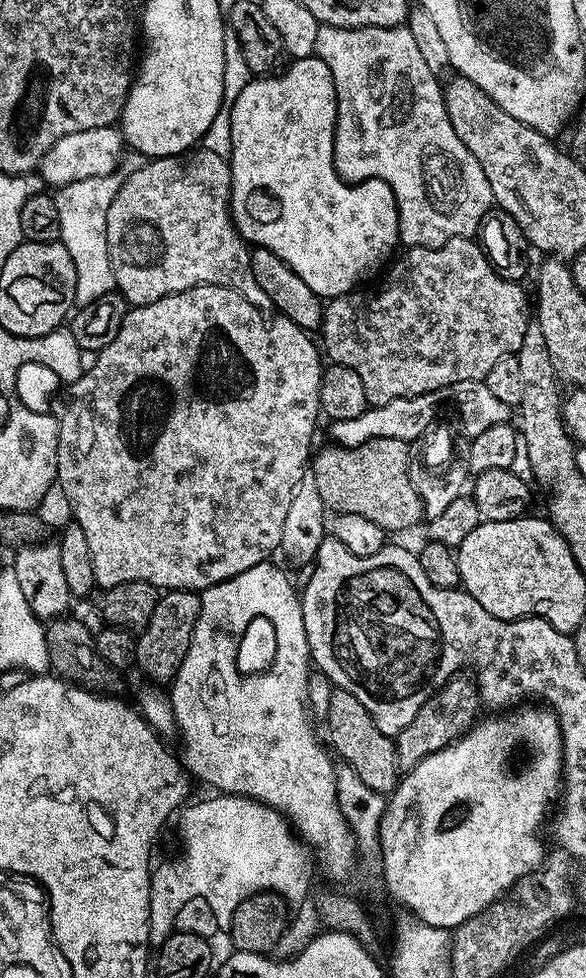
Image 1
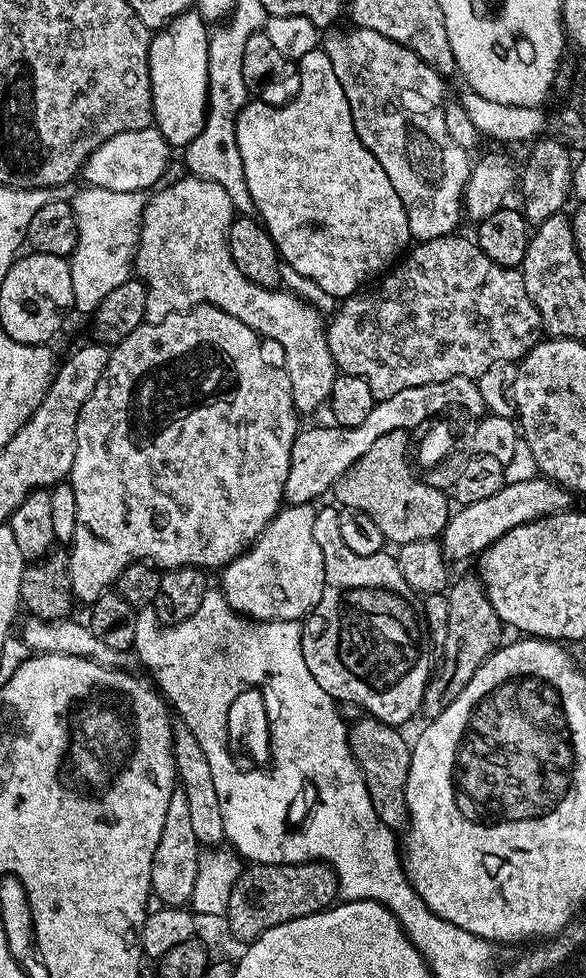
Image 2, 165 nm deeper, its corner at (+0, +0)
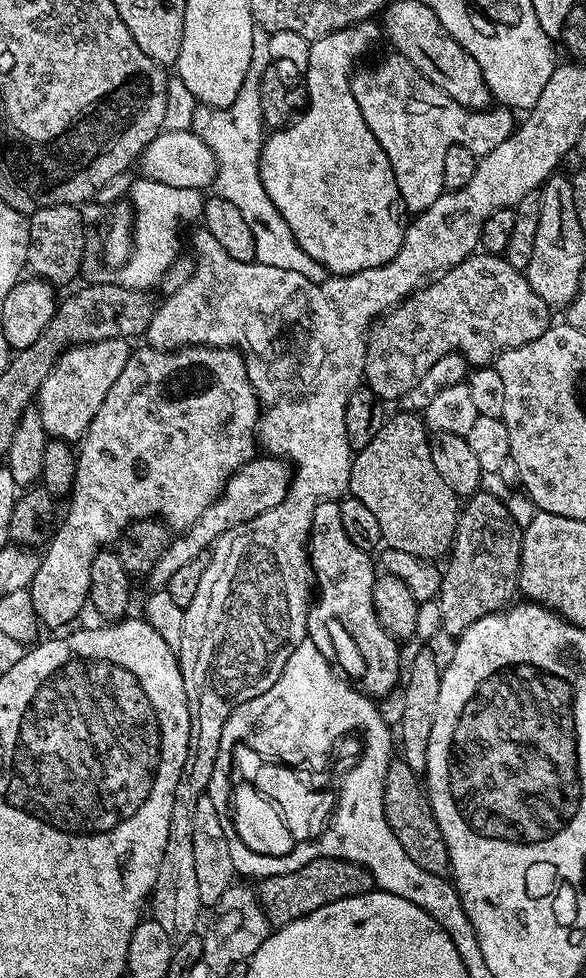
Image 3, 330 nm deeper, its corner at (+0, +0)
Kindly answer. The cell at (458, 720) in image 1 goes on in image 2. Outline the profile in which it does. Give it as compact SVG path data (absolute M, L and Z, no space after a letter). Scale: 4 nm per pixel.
M479 579L460 580L454 584L446 592L448 625L446 642L442 646L444 661L441 664L439 661L424 691L422 712L428 718L442 714L442 710L446 710L446 706L450 706L450 702L454 702L454 698L458 698L462 690L466 690L466 682L474 678L478 666L482 666L482 662L486 662L486 658L490 658L505 639L503 638L504 632L506 633L505 625L500 623L494 606L490 606L490 598Z

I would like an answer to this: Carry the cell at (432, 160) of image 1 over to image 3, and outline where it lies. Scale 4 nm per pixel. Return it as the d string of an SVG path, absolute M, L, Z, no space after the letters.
M391 55L378 61L373 68L357 67L352 74L352 93L366 126L370 126L374 138L378 138L386 158L390 158L403 207L407 211L409 208L412 214L419 214L434 206L436 199L446 190L442 182L442 161L445 160L446 150L450 150L450 146L466 146L479 158L494 150L494 146L506 142L506 138L510 138L510 134L516 129L518 120L517 117L512 117L508 113L511 111L504 106L496 106L491 110L469 110L458 106L454 98L438 90L438 86L427 80L406 57Z

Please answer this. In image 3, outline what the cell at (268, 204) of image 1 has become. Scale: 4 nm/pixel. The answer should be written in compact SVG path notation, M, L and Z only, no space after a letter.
M371 19L311 41L306 69L308 109L287 126L277 127L276 133L265 139L260 151L260 177L262 186L266 186L266 194L270 194L270 202L274 202L274 206L278 206L278 214L286 218L286 226L290 226L298 246L302 246L302 250L306 250L306 254L310 254L310 258L314 258L314 262L321 264L332 276L349 276L382 266L398 254L404 241L406 220L400 217L402 201L390 158L386 158L370 126L366 126L352 93L352 74L358 64L356 59L381 36L381 25Z

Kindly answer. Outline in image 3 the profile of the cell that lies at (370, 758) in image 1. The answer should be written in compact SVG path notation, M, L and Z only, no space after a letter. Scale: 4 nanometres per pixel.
M402 758L393 759L384 779L384 813L390 830L394 830L394 838L402 840L406 854L410 854L410 862L422 866L435 876L447 877L450 872L450 854L446 850L446 842L442 838L442 830L428 805L428 793L421 777Z

